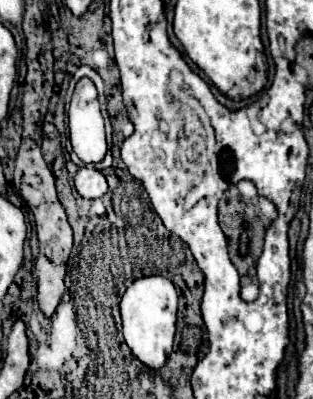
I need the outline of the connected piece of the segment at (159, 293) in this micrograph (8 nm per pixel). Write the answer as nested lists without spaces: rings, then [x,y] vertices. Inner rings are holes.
[[[144,276],[140,280],[134,280],[120,302],[120,314],[122,314],[122,332],[124,340],[130,346],[132,354],[148,368],[162,368],[164,358],[158,359],[158,355],[168,356],[172,352],[174,332],[176,332],[176,310],[178,310],[178,294],[172,282],[164,276]]]

